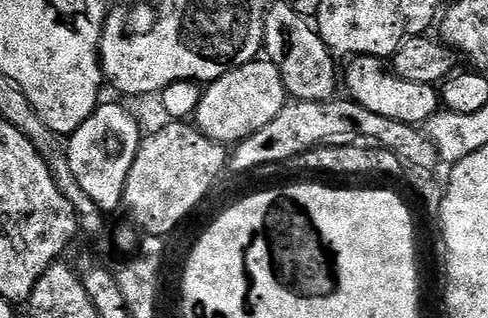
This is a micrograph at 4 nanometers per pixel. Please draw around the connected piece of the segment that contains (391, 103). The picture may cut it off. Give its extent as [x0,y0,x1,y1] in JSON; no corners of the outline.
[344,54,440,127]

